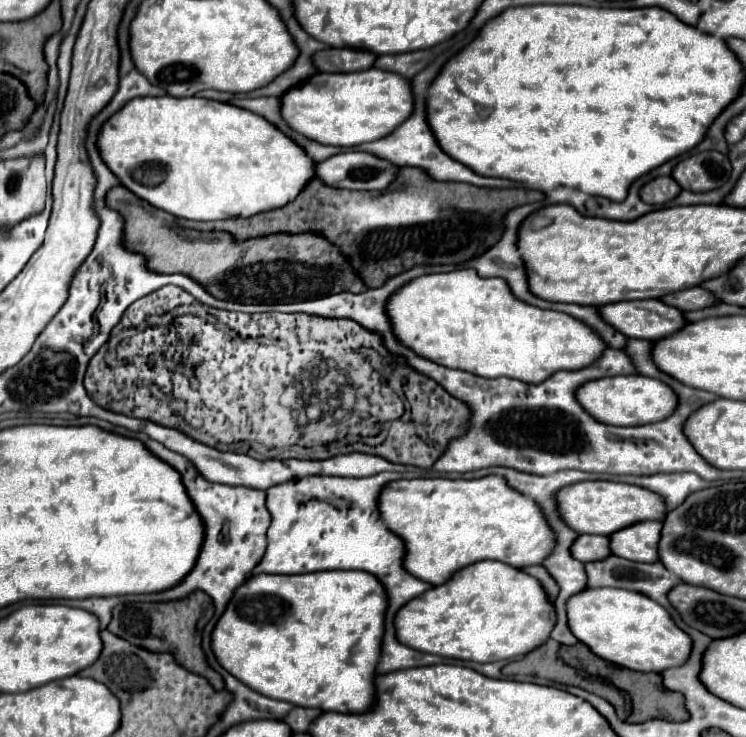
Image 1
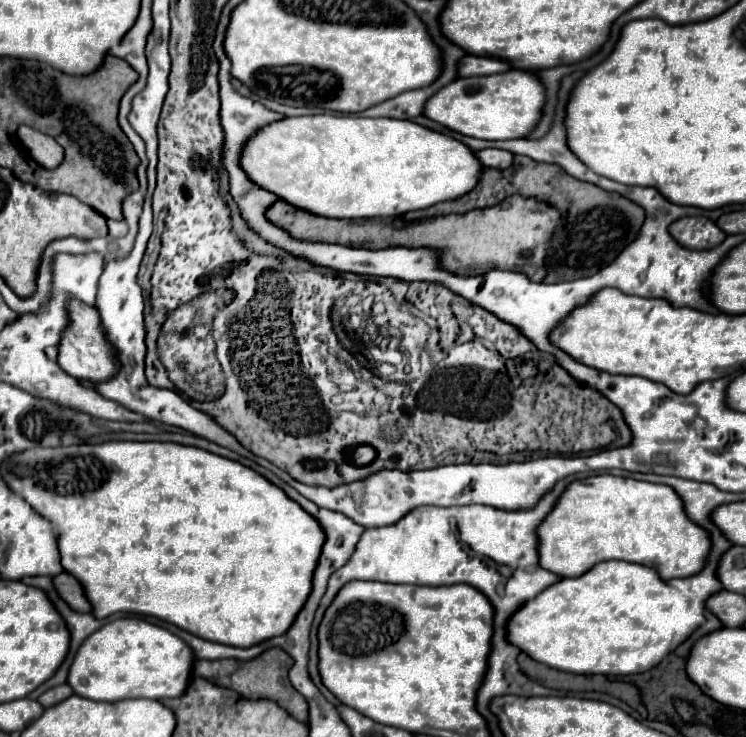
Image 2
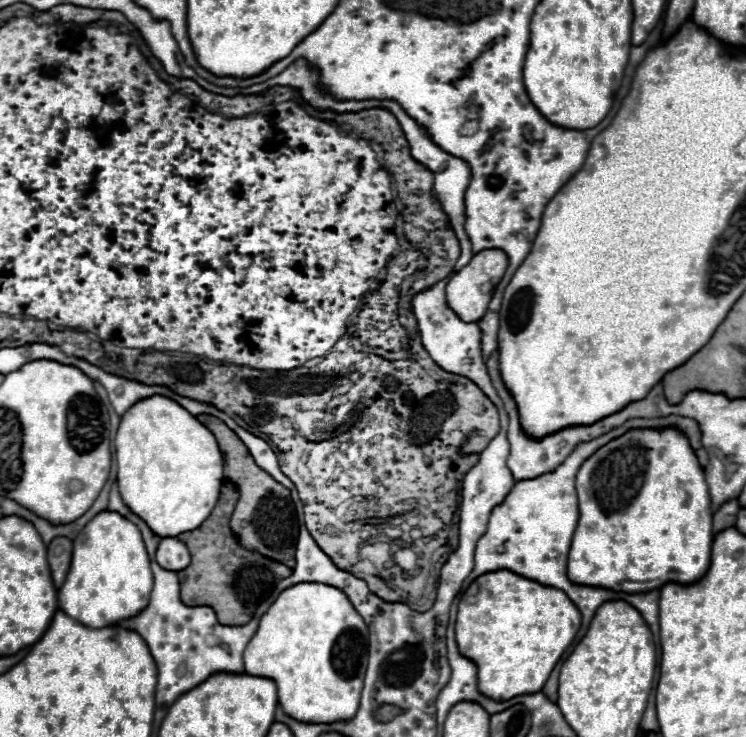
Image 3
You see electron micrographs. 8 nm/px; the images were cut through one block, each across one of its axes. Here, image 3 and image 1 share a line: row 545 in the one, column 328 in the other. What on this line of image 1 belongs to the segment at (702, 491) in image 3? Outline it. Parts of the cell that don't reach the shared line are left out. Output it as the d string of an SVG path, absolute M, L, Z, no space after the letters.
M330 570L330 572L316 572L316 574L298 574L298 576L274 576L274 574L258 574L246 580L230 600L226 612L218 620L214 632L212 632L212 650L218 658L218 662L234 674L240 682L254 688L256 692L274 698L284 700L294 706L306 706L306 708L318 708L322 712L342 712L342 714L360 714L368 712L376 704L376 666L382 658L382 634L384 634L384 614L386 614L386 588L382 582L370 572L360 570Z

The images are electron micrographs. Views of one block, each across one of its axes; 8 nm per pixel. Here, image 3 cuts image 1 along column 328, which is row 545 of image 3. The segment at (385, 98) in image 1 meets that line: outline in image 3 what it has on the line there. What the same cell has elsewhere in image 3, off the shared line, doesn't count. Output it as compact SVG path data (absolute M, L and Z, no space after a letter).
M118 512L96 514L74 538L72 568L58 590L58 608L92 628L114 626L118 620L136 616L148 604L154 576L150 558L136 524Z

